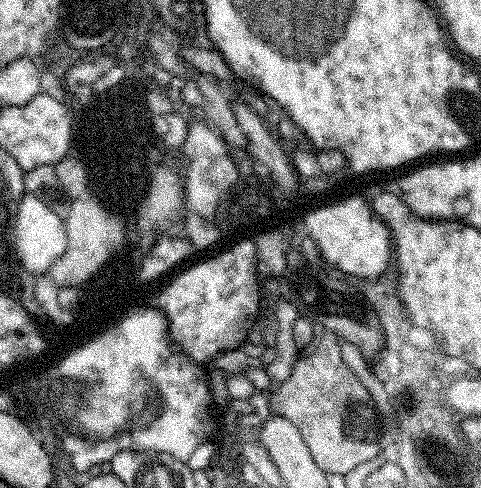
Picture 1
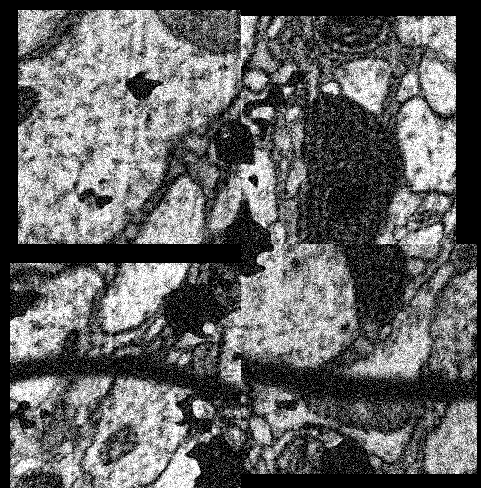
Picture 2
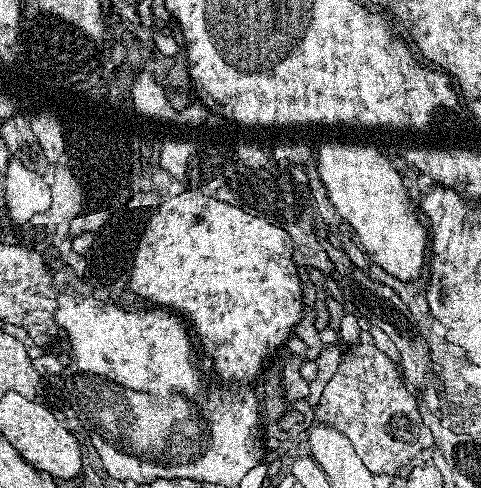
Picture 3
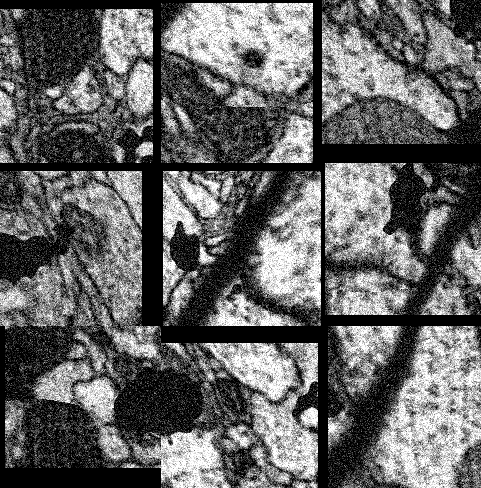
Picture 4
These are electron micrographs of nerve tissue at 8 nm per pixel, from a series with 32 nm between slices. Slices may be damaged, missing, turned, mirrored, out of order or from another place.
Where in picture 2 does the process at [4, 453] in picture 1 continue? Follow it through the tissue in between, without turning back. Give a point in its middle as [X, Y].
[456, 453]

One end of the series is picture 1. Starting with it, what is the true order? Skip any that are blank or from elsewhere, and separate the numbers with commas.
1, 4, 3, 2

